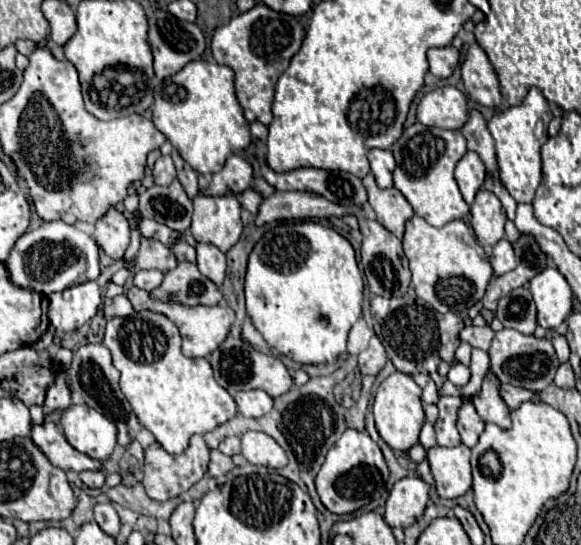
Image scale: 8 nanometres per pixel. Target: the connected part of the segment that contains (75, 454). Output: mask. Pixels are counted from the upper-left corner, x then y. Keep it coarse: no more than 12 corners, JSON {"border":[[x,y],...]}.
{"border":[[33,425],[33,443],[63,471],[103,471],[57,425]]}

